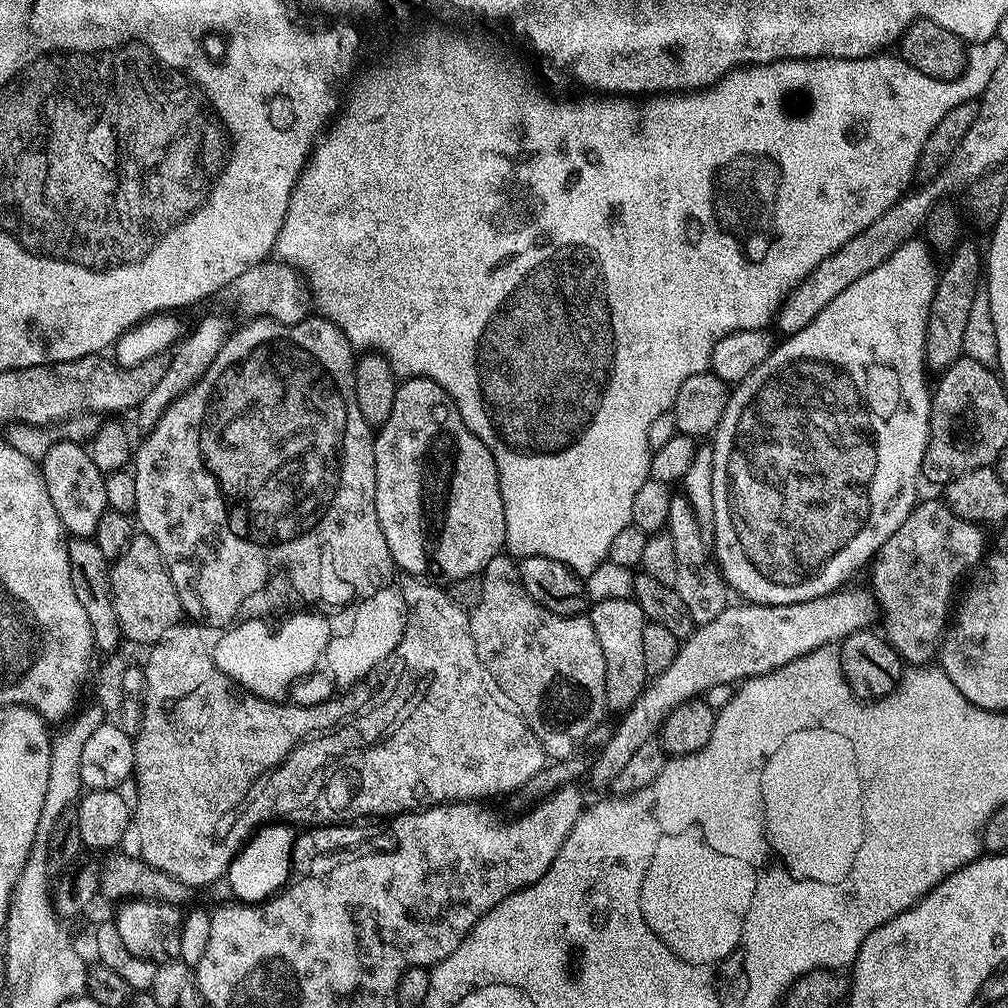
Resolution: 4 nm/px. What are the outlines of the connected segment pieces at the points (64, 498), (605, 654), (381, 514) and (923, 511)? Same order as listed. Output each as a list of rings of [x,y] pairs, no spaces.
[[[60,440],[45,450],[44,460],[39,461],[39,466],[50,494],[50,502],[54,502],[54,510],[58,510],[58,518],[64,524],[65,533],[76,538],[95,537],[98,518],[109,511],[109,506],[106,502],[105,473],[94,466],[87,447],[83,443],[75,444],[72,440]]]
[[[633,598],[597,600],[591,608],[590,619],[594,626],[594,634],[598,634],[598,646],[602,646],[602,658],[606,658],[607,711],[623,714],[630,710],[630,706],[634,706],[634,702],[638,702],[642,690],[650,683],[642,651],[642,630],[646,619],[642,608]]]
[[[413,376],[397,383],[396,393],[394,394],[394,410],[390,410],[390,418],[386,418],[386,422],[379,425],[374,439],[376,441],[374,462],[376,463],[378,522],[382,526],[382,534],[386,534],[386,546],[390,546],[392,561],[402,571],[408,572],[411,576],[417,578],[428,577],[435,578],[437,581],[444,580],[440,582],[451,582],[458,578],[466,578],[483,572],[484,567],[493,558],[505,551],[506,514],[504,513],[504,489],[501,488],[498,482],[496,456],[490,454],[490,450],[482,442],[482,438],[475,436],[466,426],[466,422],[462,422],[462,414],[458,414],[458,406],[454,406],[450,394],[446,394],[446,390],[442,390],[442,386],[438,386],[438,382],[434,382],[425,376]]]
[[[943,499],[924,500],[913,507],[912,513],[886,538],[886,542],[871,561],[872,592],[884,611],[883,635],[892,648],[900,655],[901,661],[912,666],[924,666],[937,659],[945,631],[950,623],[950,613],[954,608],[952,595],[956,592],[956,583],[985,559],[985,529],[979,524],[971,524],[962,519]]]

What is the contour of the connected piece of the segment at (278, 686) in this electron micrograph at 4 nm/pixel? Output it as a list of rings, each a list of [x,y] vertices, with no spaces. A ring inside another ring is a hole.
[[[300,616],[289,621],[281,632],[272,636],[260,624],[246,624],[232,635],[224,637],[217,649],[215,664],[245,691],[268,700],[281,694],[287,684],[300,680],[305,669],[311,669],[316,658],[327,648],[328,626],[316,617]]]

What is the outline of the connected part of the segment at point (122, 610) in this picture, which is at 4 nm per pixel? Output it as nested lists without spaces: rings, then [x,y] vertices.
[[[143,534],[133,535],[130,546],[117,560],[111,561],[112,601],[114,614],[118,618],[120,635],[125,641],[133,640],[136,644],[151,646],[181,623],[182,609],[178,590],[164,565],[158,546],[150,537]]]

